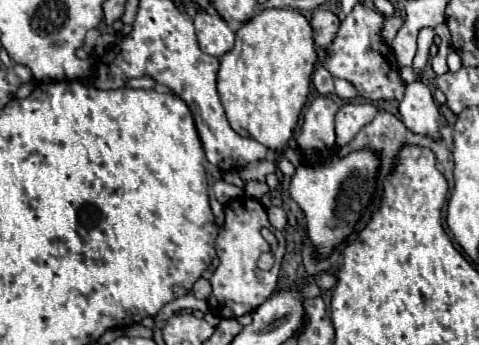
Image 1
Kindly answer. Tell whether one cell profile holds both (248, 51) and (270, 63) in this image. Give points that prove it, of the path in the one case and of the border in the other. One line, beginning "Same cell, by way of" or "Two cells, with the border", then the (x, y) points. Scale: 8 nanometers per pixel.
Same cell, by way of (255, 62)

